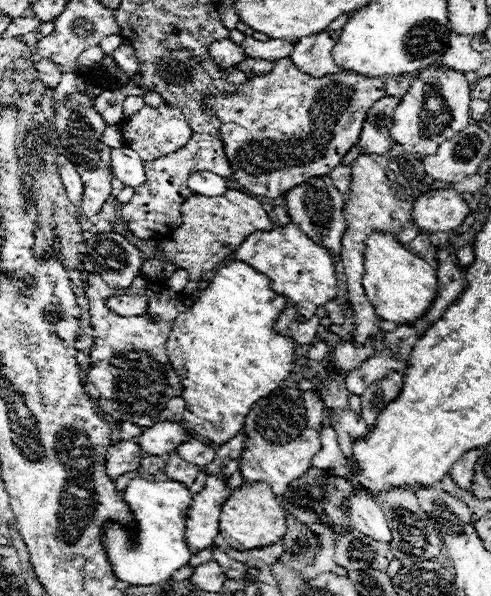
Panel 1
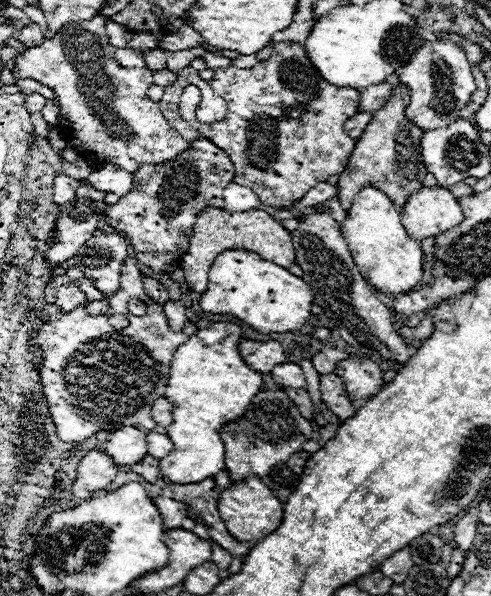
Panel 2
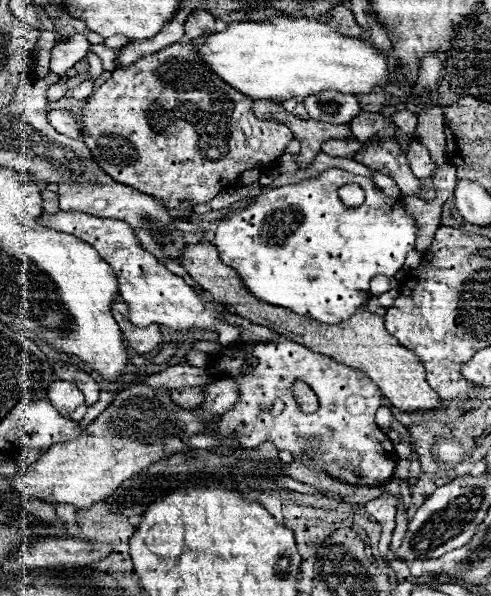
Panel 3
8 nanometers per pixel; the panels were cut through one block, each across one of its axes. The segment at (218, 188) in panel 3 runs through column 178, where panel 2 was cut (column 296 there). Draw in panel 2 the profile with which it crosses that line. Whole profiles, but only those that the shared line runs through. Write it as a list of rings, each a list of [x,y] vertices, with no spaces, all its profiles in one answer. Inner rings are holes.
[[[280,42],[274,46],[274,54],[268,60],[258,62],[254,68],[226,66],[214,72],[210,88],[228,102],[228,116],[218,124],[202,124],[196,120],[196,106],[200,102],[200,90],[188,86],[180,98],[182,118],[194,126],[200,136],[206,136],[218,148],[222,148],[234,162],[232,182],[252,188],[262,204],[274,208],[292,208],[310,188],[318,182],[326,182],[332,174],[340,174],[354,150],[354,140],[344,132],[344,122],[358,110],[360,92],[354,88],[338,88],[328,84],[306,56],[306,50],[296,42]]]

